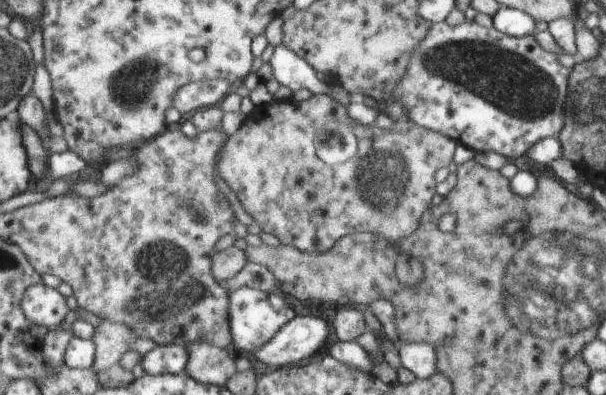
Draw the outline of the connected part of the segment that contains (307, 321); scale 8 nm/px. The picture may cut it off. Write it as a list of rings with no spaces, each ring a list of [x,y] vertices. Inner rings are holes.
[[[307,315],[295,316],[266,344],[252,352],[252,356],[264,365],[298,365],[313,355],[328,336],[328,327],[322,319]]]

